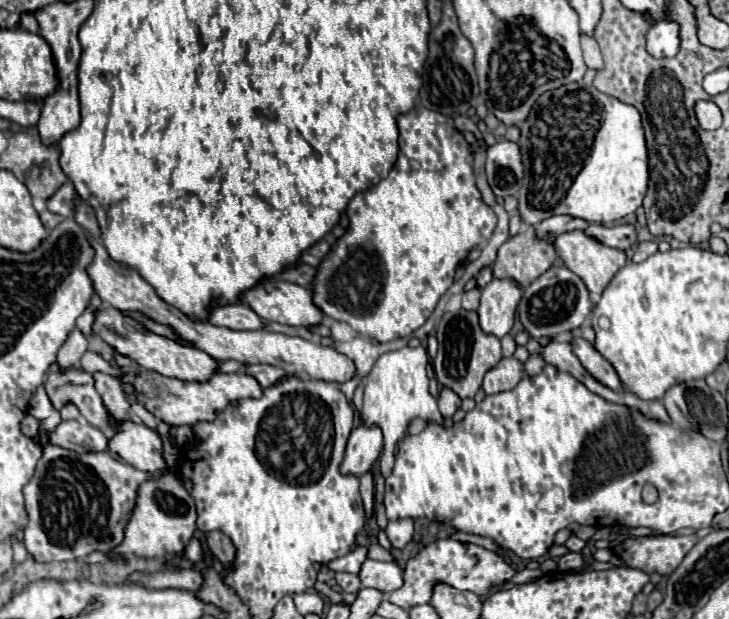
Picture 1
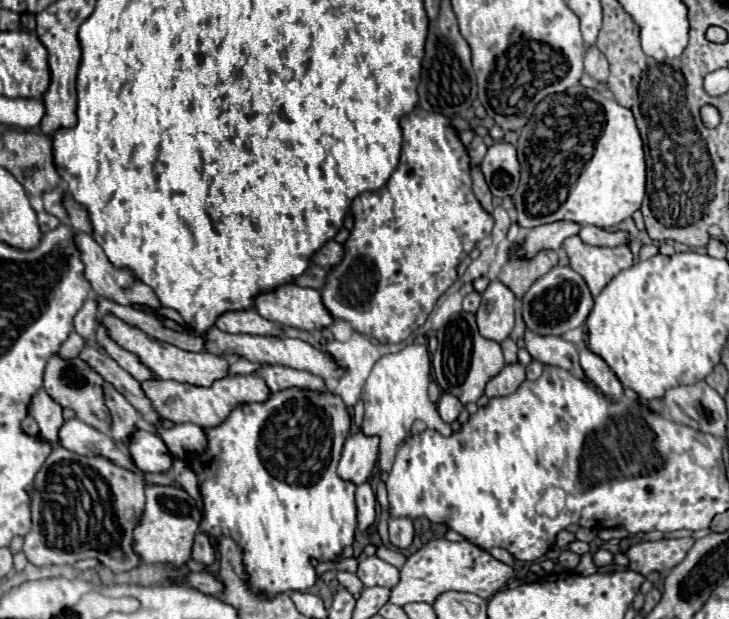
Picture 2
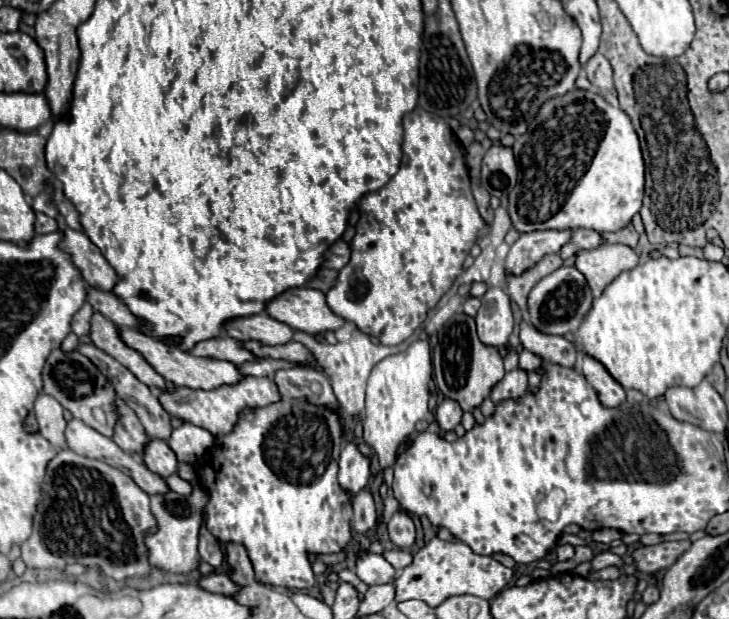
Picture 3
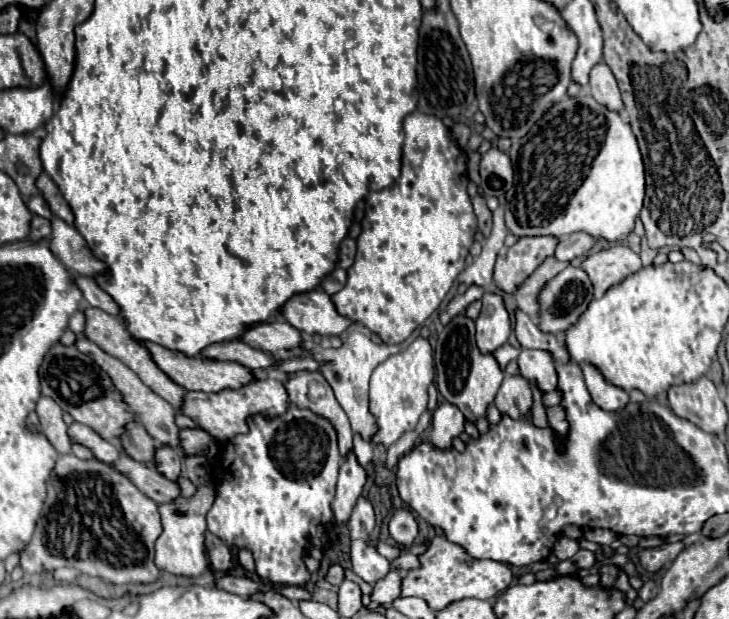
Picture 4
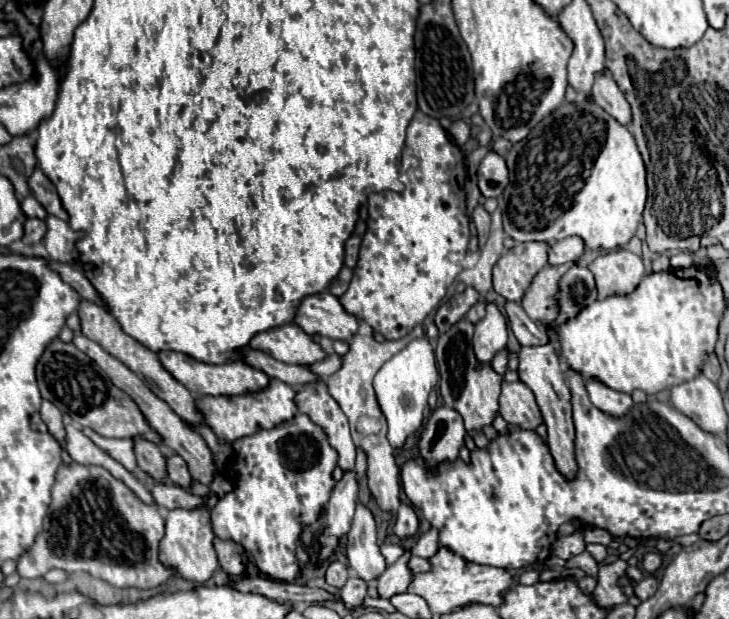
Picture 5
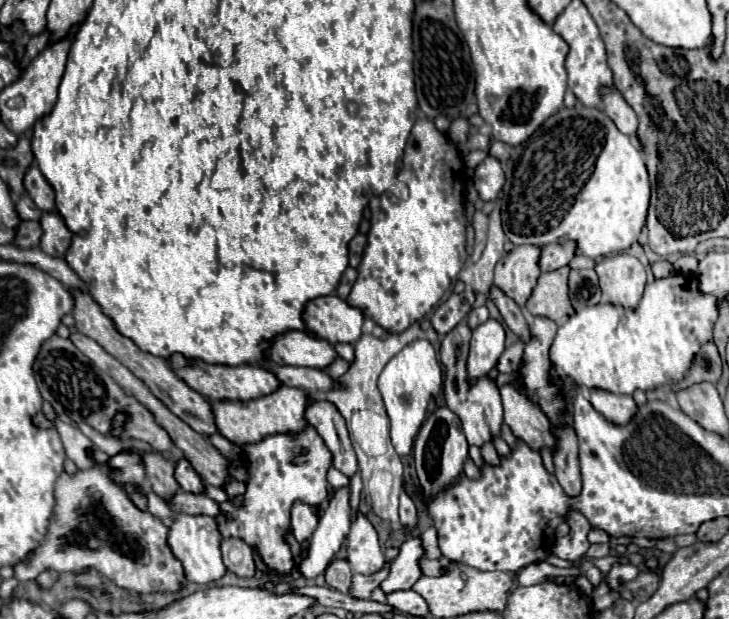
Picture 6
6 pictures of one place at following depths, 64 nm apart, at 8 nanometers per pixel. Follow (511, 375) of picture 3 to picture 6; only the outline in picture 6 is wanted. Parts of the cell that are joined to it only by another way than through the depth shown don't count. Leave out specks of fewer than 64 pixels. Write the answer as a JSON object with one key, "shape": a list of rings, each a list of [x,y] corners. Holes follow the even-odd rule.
{"shape":[[[504,384],[500,388],[502,406],[504,406],[504,422],[512,428],[514,436],[524,440],[530,448],[554,448],[554,434],[550,420],[546,414],[530,400],[522,386]]]}

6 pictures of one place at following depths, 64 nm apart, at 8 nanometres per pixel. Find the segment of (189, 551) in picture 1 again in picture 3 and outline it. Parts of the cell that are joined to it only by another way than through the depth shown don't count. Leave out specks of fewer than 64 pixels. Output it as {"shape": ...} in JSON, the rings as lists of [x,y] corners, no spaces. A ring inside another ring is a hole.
{"shape":[[[200,528],[200,540],[198,540],[198,554],[204,562],[208,562],[210,566],[220,566],[220,562],[224,562],[224,552],[220,550],[220,542],[206,530]]]}

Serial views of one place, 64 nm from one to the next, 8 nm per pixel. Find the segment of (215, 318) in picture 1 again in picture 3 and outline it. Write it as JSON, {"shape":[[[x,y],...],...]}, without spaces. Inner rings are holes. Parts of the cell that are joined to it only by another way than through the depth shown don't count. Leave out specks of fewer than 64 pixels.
{"shape":[[[268,314],[232,318],[224,324],[224,332],[236,340],[260,340],[264,344],[286,344],[292,340],[292,328],[270,318]]]}

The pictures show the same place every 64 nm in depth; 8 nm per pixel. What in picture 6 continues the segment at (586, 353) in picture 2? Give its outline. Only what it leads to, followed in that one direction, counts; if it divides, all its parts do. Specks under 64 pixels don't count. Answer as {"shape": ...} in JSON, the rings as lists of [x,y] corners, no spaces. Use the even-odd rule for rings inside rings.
{"shape":[[[600,388],[590,390],[590,402],[606,420],[610,420],[614,424],[626,424],[636,412],[636,404],[634,404],[632,396],[612,394],[612,392],[604,392]]]}

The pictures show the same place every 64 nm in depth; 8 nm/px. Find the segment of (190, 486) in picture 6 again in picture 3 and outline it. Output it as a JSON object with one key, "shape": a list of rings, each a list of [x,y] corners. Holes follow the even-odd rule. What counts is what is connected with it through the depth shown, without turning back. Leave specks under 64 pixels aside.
{"shape":[[[150,438],[148,444],[144,446],[142,464],[162,478],[174,474],[178,468],[176,454],[170,450],[170,446],[164,440],[154,440],[154,438]]]}

